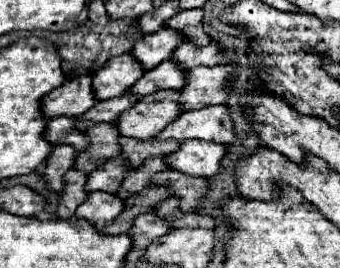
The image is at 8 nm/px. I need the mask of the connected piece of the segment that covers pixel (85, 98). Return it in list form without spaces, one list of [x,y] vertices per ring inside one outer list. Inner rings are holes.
[[[80,76],[66,80],[60,88],[54,88],[44,96],[42,110],[44,116],[56,118],[56,116],[80,116],[88,112],[96,104],[96,94],[92,90],[92,76]]]

